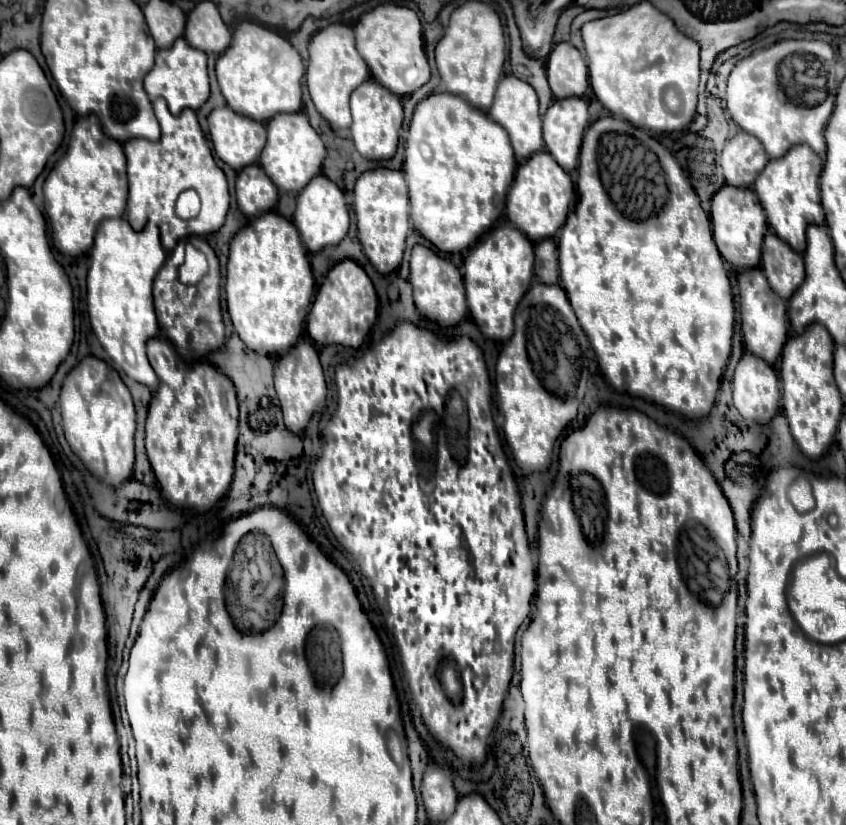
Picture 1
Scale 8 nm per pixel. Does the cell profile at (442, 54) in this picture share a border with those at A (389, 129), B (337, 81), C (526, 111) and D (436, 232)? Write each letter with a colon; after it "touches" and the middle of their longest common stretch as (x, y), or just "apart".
A: apart
B: apart
C: touches (495, 92)
D: touches (464, 99)

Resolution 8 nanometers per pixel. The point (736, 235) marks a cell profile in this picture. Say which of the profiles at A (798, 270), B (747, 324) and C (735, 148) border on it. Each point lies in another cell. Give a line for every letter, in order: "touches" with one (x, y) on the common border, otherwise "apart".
A: touches (761, 248)
B: touches (748, 269)
C: touches (737, 187)

